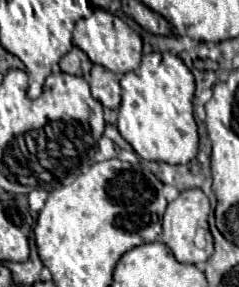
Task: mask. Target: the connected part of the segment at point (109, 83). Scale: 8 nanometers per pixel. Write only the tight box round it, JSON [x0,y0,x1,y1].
[89,64,121,109]

